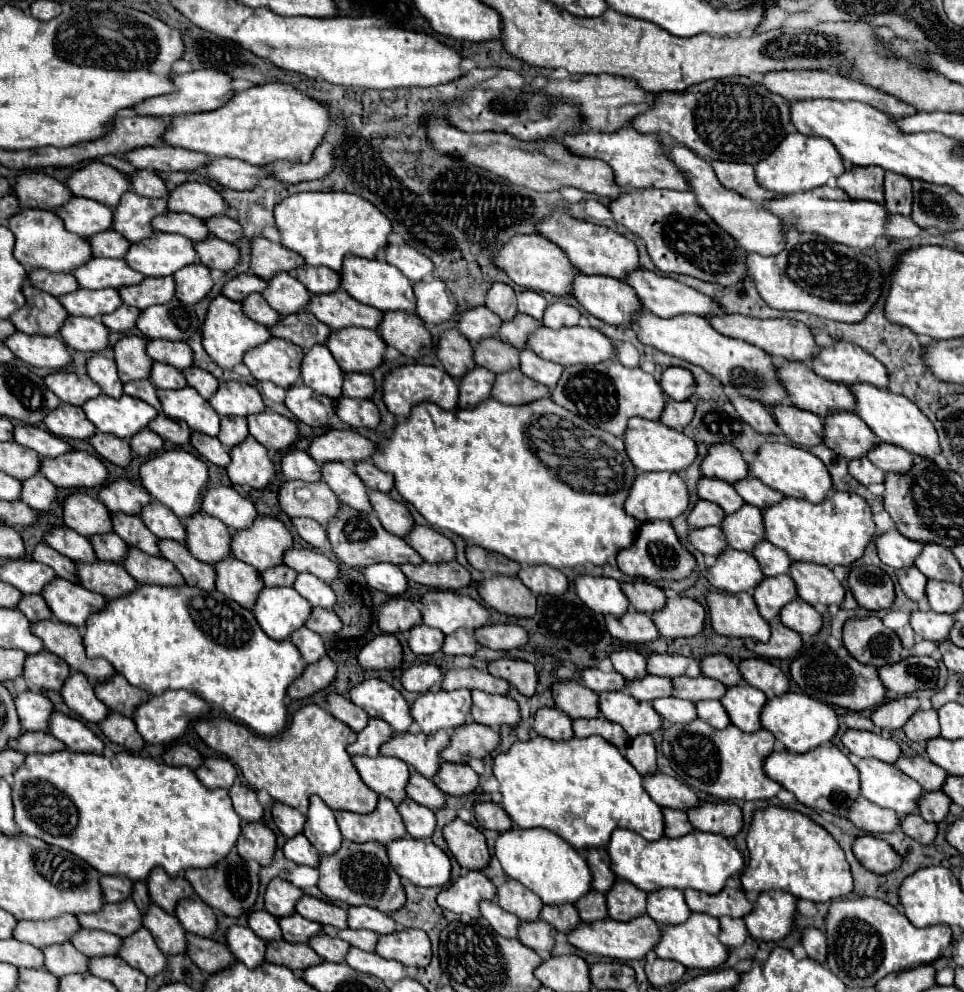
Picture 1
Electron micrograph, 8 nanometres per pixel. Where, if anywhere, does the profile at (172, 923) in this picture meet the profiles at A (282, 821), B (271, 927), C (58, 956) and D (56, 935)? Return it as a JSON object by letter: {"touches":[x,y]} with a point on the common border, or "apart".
{"A":"apart","B":"apart","C":"apart","D":"apart"}

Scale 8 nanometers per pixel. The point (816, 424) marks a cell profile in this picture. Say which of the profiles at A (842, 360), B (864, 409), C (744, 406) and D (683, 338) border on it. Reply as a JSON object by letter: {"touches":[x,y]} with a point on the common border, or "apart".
{"A":"apart","B":"apart","C":{"touches":[774,418]},"D":{"touches":[779,404]}}

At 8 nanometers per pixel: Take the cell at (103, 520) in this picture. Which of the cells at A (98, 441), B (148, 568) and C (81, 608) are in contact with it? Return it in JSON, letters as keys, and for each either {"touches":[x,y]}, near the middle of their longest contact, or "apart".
{"A":"apart","B":"apart","C":"apart"}

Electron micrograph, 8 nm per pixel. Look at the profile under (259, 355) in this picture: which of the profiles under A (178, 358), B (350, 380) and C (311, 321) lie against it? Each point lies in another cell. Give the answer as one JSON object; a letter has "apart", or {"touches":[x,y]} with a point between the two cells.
{"A":"apart","B":"apart","C":{"touches":[290,341]}}

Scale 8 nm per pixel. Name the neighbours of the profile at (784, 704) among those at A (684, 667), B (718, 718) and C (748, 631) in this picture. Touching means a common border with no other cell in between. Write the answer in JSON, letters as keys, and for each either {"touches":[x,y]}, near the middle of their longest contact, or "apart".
{"A":"apart","B":"apart","C":"apart"}

